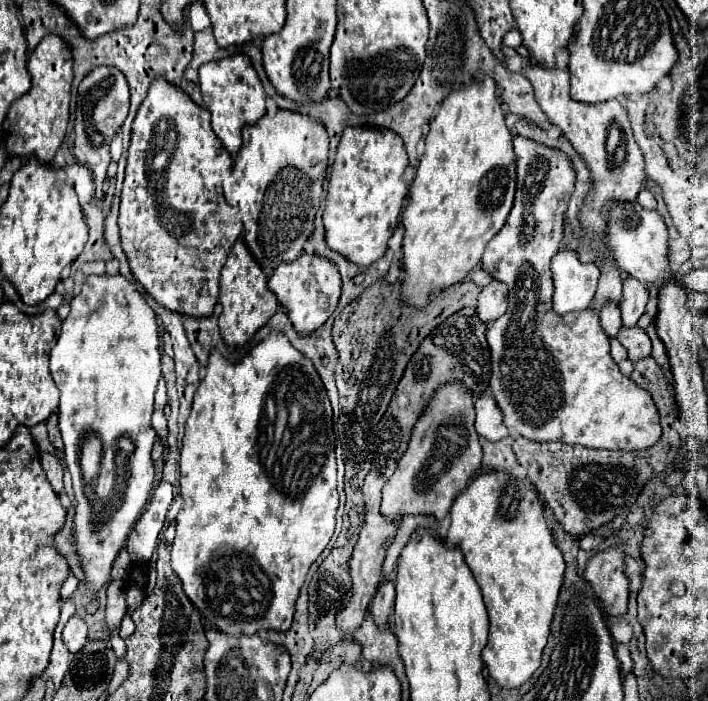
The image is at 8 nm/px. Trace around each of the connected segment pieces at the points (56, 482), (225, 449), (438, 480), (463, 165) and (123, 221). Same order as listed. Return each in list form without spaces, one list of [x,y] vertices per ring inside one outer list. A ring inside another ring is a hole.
[[[42,455],[42,467],[46,471],[46,477],[56,493],[60,493],[62,487],[62,465],[54,455]]]
[[[270,331],[264,341],[250,349],[240,361],[230,363],[216,347],[210,353],[206,375],[200,381],[200,387],[194,395],[192,413],[186,421],[182,451],[180,451],[180,495],[182,495],[182,509],[176,517],[176,539],[172,545],[172,569],[180,577],[182,587],[188,599],[198,607],[204,621],[210,627],[216,627],[224,633],[248,633],[254,635],[258,629],[276,629],[286,631],[292,623],[294,603],[298,591],[306,579],[310,565],[318,559],[318,555],[328,545],[338,511],[338,493],[336,493],[336,455],[334,455],[334,431],[332,431],[332,407],[322,387],[322,379],[318,371],[314,371],[314,363],[306,359],[298,349],[290,345],[282,331]]]
[[[444,383],[434,391],[434,399],[426,403],[426,411],[414,425],[406,453],[382,487],[382,515],[398,521],[404,513],[436,515],[438,521],[448,515],[454,499],[480,473],[482,447],[474,429],[474,417],[474,397],[462,383]]]
[[[482,77],[482,81],[474,81],[468,85],[462,85],[458,91],[452,91],[438,109],[438,115],[430,121],[430,131],[426,135],[426,149],[424,155],[420,159],[420,165],[416,169],[416,177],[410,185],[410,193],[408,193],[408,203],[404,207],[404,217],[402,217],[402,225],[406,229],[404,233],[404,259],[402,259],[402,267],[404,267],[404,279],[402,279],[402,299],[416,305],[416,307],[424,307],[428,301],[430,291],[434,289],[446,289],[454,283],[464,281],[470,271],[474,269],[474,265],[478,265],[478,261],[482,259],[482,253],[486,249],[486,243],[502,229],[502,225],[506,223],[506,217],[512,209],[512,201],[514,201],[514,191],[516,191],[516,155],[512,149],[512,131],[506,127],[506,115],[502,111],[502,99],[496,87],[496,81],[490,77]]]
[[[154,79],[132,123],[118,227],[122,249],[134,277],[166,309],[192,317],[208,317],[214,313],[220,291],[220,269],[232,243],[242,235],[242,221],[222,195],[222,175],[230,173],[230,169],[232,155],[214,135],[210,111],[196,105],[180,87],[166,83],[164,79]],[[162,151],[174,151],[164,173]]]

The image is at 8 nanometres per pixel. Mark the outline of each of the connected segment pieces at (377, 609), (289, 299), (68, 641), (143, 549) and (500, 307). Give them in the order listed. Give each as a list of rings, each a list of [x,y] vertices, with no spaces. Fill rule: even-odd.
[[[384,579],[372,599],[372,615],[376,619],[378,627],[384,627],[390,621],[392,615],[392,607],[394,607],[394,581],[392,579]]]
[[[302,253],[294,263],[280,263],[274,269],[268,287],[278,295],[280,305],[288,309],[296,331],[306,335],[316,331],[334,313],[342,291],[342,277],[338,275],[336,263],[330,263],[330,259],[322,259],[316,253]]]
[[[72,617],[62,633],[62,641],[70,653],[78,653],[86,645],[86,623],[80,617]]]
[[[158,483],[150,503],[146,505],[144,513],[140,515],[126,543],[132,563],[146,563],[154,555],[154,549],[158,545],[158,535],[166,523],[166,511],[172,499],[174,499],[174,487],[170,483]]]
[[[496,279],[490,281],[478,297],[478,317],[484,323],[492,323],[494,319],[498,319],[508,307],[508,287],[504,283],[498,283]]]

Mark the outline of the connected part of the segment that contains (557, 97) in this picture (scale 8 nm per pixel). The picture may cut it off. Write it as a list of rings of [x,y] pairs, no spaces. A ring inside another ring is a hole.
[[[530,61],[522,69],[524,77],[532,83],[536,101],[542,107],[542,111],[548,115],[548,119],[560,127],[562,135],[568,137],[574,145],[574,149],[586,159],[590,171],[592,171],[592,181],[594,181],[594,191],[588,197],[586,207],[580,211],[580,221],[584,225],[584,237],[578,247],[578,255],[582,261],[596,261],[596,255],[590,251],[590,239],[600,233],[604,235],[606,225],[604,219],[600,217],[600,209],[606,201],[628,201],[636,199],[642,179],[644,179],[644,159],[642,153],[632,137],[630,121],[626,115],[626,109],[616,101],[604,101],[604,103],[578,103],[570,97],[570,73],[568,69],[558,69],[558,67],[542,67],[534,61]],[[612,125],[618,127],[618,131],[608,131]]]

